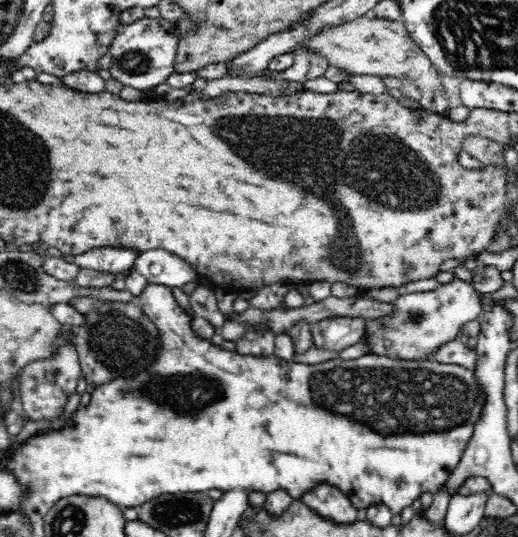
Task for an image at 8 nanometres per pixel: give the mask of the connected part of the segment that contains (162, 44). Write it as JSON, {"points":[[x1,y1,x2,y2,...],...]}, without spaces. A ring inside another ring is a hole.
{"points":[[141,17,137,22,124,25,113,38,108,53,111,55,109,73,123,87,131,87,138,91,153,90,167,81,174,74,174,62,178,50,179,39,170,32,163,19]]}

